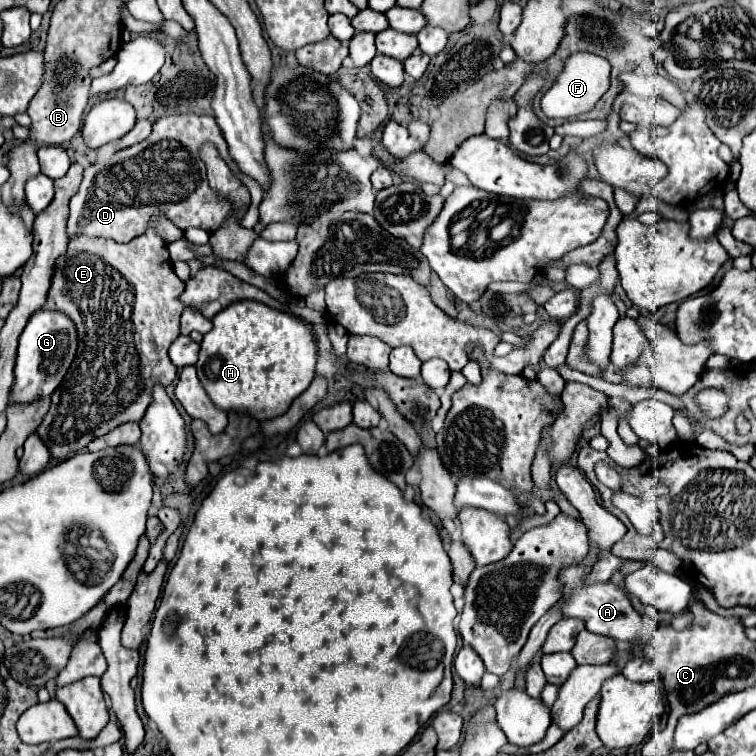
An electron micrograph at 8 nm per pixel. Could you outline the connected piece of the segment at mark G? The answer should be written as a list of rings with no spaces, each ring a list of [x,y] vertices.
[[[40,309],[30,317],[26,329],[20,335],[16,367],[14,367],[14,385],[10,389],[10,403],[34,403],[38,399],[50,397],[56,387],[62,383],[78,347],[78,335],[74,323],[62,313]]]

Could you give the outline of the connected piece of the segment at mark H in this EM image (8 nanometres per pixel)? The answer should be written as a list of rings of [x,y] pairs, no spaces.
[[[236,301],[230,309],[218,313],[212,323],[212,331],[208,331],[200,343],[200,359],[196,369],[206,395],[214,405],[218,405],[218,409],[248,413],[258,421],[268,421],[286,413],[290,403],[312,383],[316,375],[316,341],[308,325],[298,317],[270,309],[258,301]]]

